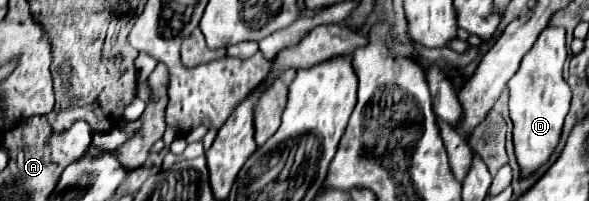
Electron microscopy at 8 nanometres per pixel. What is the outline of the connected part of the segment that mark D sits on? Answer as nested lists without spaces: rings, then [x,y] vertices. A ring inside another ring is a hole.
[[[547,27],[541,31],[531,51],[525,53],[519,71],[509,79],[509,111],[513,121],[513,145],[519,165],[519,179],[527,179],[541,165],[545,165],[561,139],[563,121],[571,101],[571,89],[563,79],[565,57],[565,29]]]

